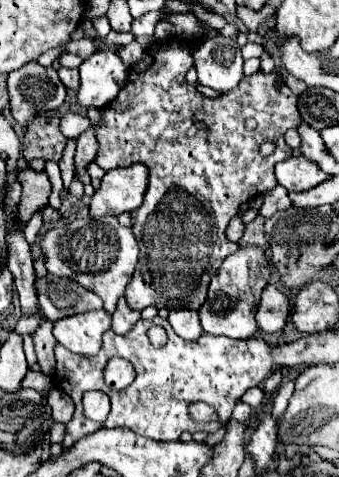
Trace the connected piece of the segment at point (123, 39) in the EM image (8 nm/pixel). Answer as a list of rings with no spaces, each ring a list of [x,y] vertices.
[[[109,33],[105,39],[97,39],[97,46],[99,48],[103,47],[103,43],[109,43],[109,45],[129,45],[131,41],[135,41],[133,33]]]

